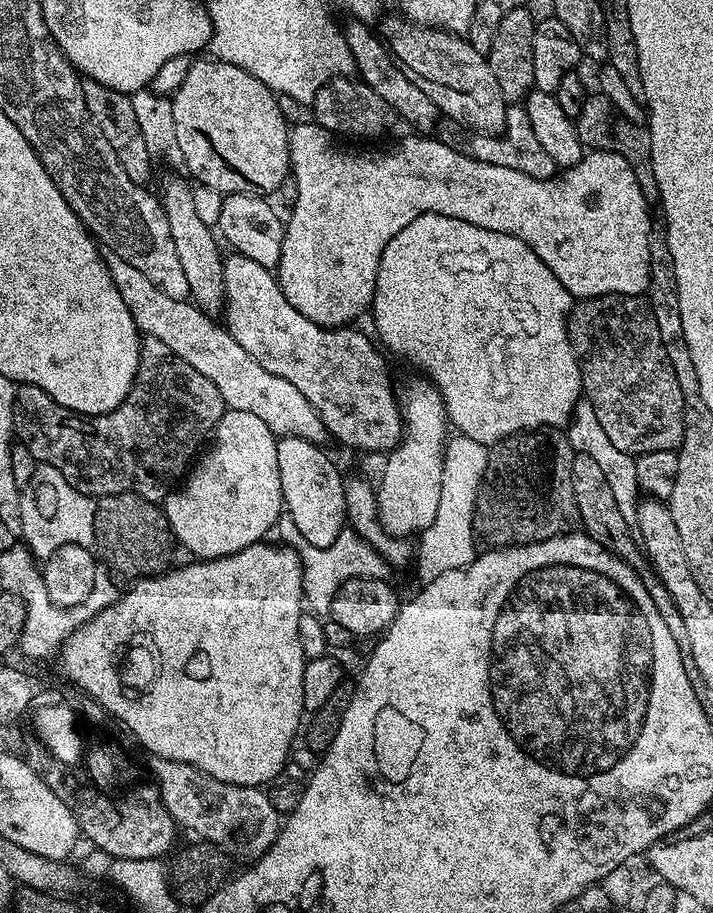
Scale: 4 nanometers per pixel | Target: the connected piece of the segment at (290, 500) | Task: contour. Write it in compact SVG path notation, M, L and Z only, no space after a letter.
M281 436L277 439L276 449L278 450L278 478L282 478L282 498L287 516L294 518L294 526L298 526L298 534L302 534L302 538L310 546L319 548L330 546L330 542L334 542L334 538L338 538L338 534L346 526L345 477L340 477L335 462L324 453L325 449L314 442L306 442L306 438Z

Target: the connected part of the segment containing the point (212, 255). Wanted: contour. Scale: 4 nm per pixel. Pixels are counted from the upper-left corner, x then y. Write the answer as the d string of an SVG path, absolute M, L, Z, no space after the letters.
M181 176L166 177L164 185L158 191L158 199L164 205L166 222L170 222L170 238L174 238L178 262L182 262L182 274L186 274L191 303L216 318L224 310L224 256L213 229L208 228L206 222L201 222L194 210L193 185Z

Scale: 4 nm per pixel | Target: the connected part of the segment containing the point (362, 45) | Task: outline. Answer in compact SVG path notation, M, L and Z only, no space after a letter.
M355 18L347 22L348 25L343 25L342 35L352 55L355 75L372 88L374 94L378 94L378 98L382 98L382 102L386 102L386 106L390 106L399 119L401 116L402 119L409 120L416 127L413 129L417 133L431 133L431 128L436 124L436 116L438 117L436 103L426 98L426 94L422 94L422 90L418 90L418 86L414 86L414 82L406 78L403 68L392 59L385 41L373 29L372 33L367 23Z

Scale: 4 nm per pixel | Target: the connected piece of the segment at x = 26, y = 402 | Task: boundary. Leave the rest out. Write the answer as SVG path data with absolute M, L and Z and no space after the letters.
M144 336L140 346L140 365L130 394L105 416L80 416L66 406L54 402L46 390L33 384L21 384L16 390L16 401L10 413L16 427L16 440L30 450L36 461L54 466L82 494L99 498L110 494L132 492L147 500L162 502L181 483L193 463L192 455L201 451L200 443L215 433L216 423L222 418L226 405L218 386L210 378L202 378L190 362L182 362L166 342L156 336Z

